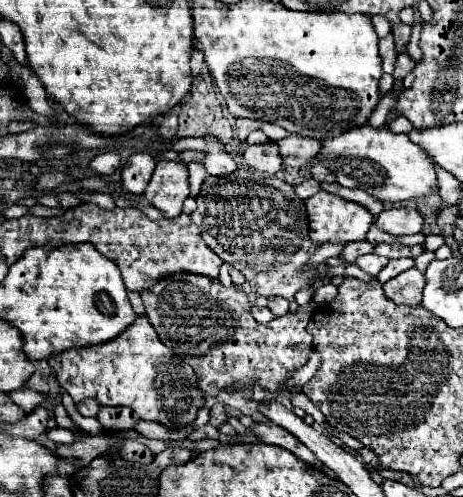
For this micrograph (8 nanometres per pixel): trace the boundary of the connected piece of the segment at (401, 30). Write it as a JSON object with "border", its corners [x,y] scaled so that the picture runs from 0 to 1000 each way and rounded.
{"border":[[[870,46],[857,50],[857,54],[849,54],[849,74],[853,74],[862,107],[875,99],[875,91],[883,82],[883,70],[888,70],[888,54],[870,54]]]}

